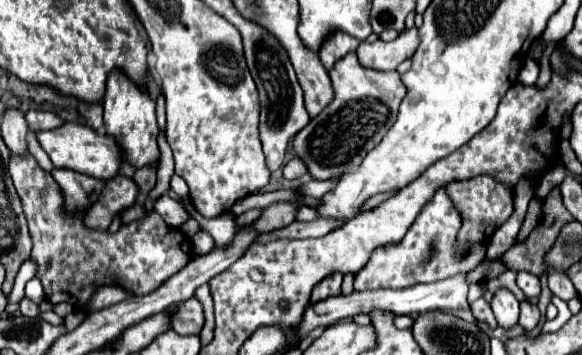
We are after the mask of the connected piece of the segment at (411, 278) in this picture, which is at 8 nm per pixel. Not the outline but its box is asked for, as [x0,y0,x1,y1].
[355,189,485,291]

